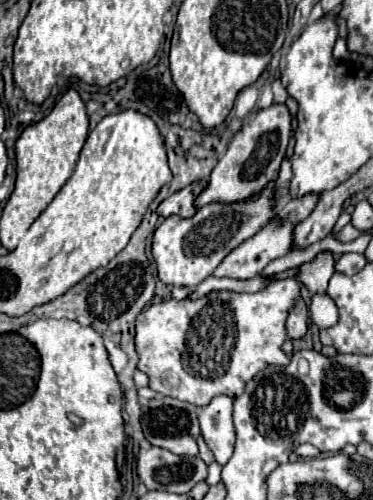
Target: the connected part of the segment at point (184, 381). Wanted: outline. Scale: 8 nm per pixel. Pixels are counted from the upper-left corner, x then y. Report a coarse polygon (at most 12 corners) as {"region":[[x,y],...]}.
{"region":[[300,291],[168,299],[136,319],[150,389],[206,405],[288,365]]}

